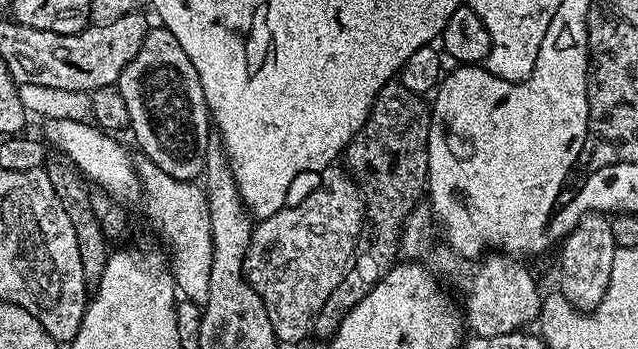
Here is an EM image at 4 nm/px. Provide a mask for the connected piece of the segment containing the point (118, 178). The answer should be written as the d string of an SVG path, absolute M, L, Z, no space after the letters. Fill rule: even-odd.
M46 118L40 123L40 137L50 147L62 150L64 157L74 166L94 187L100 188L111 198L129 204L133 197L139 194L139 179L134 159L116 142L112 133L106 132L94 125L66 118Z

